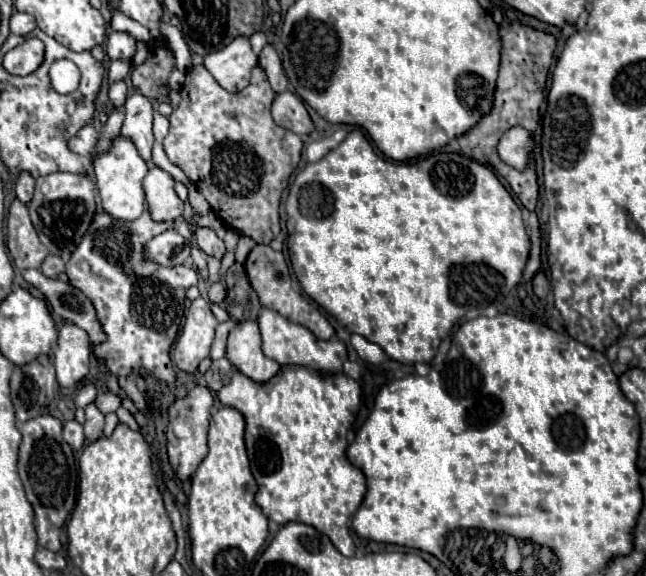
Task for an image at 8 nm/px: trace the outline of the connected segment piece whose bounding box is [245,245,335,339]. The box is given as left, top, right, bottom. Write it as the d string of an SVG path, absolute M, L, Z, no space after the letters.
M255 245L253 251L249 253L247 261L245 261L245 271L247 271L249 283L255 289L255 293L259 295L259 301L261 301L263 307L269 307L269 309L285 315L293 323L301 323L303 327L307 327L309 331L313 331L319 339L331 339L335 335L335 329L321 315L321 311L315 309L301 293L293 291L289 269L287 269L287 263L285 263L283 253L273 251L269 245Z

